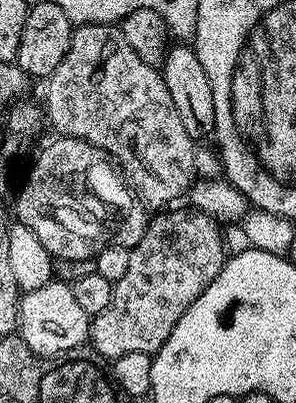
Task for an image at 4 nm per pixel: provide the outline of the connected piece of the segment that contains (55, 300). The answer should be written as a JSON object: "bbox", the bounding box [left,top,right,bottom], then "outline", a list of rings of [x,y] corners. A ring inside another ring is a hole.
{"bbox":[18,282,90,358],"outline":[[[53,282],[38,290],[23,293],[20,298],[18,335],[26,342],[28,349],[41,358],[75,353],[79,349],[76,347],[89,339],[90,317],[86,310],[82,310],[82,306],[78,306],[78,298],[74,298],[71,283]]]}

